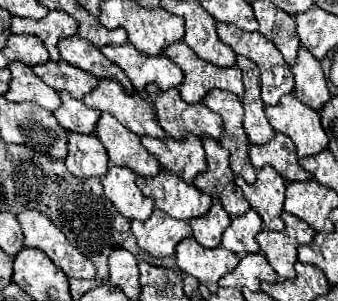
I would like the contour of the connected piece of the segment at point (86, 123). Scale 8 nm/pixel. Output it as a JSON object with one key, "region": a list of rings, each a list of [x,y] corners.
{"region":[[[60,92],[60,108],[54,112],[58,124],[78,134],[92,134],[100,118],[100,110],[88,108],[82,100],[70,100],[68,92]]]}

